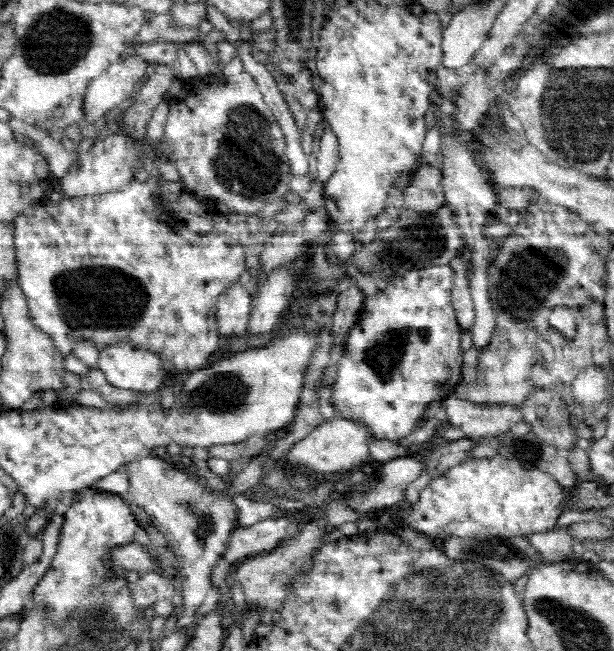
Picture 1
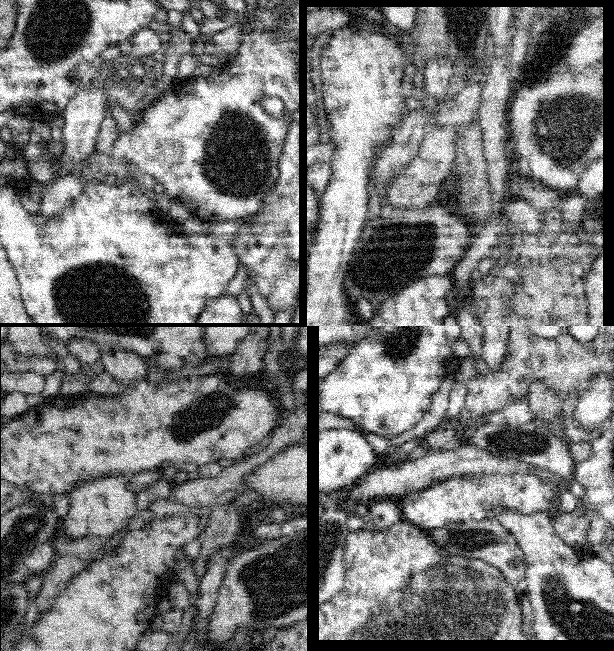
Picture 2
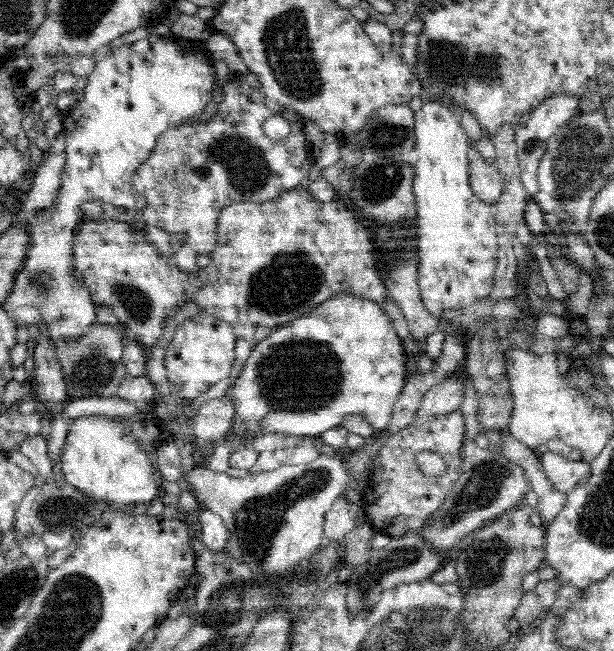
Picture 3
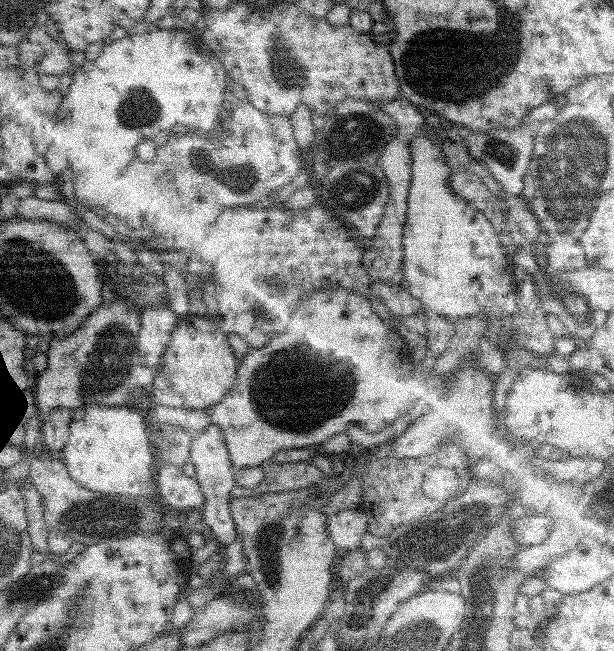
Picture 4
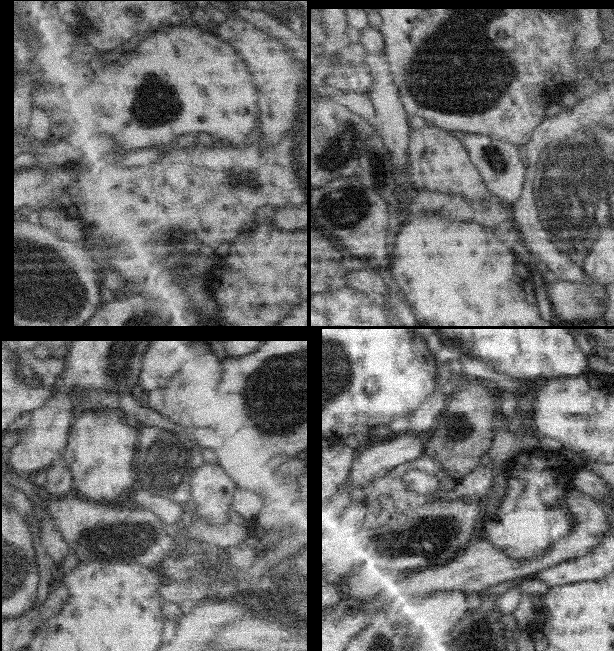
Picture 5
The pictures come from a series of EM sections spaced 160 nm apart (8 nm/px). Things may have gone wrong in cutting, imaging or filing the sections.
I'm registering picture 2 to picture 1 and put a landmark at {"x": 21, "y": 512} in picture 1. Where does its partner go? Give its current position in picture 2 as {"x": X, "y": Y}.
{"x": 21, "y": 513}

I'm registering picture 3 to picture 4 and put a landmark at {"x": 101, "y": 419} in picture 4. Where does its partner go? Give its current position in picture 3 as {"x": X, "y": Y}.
{"x": 94, "y": 414}

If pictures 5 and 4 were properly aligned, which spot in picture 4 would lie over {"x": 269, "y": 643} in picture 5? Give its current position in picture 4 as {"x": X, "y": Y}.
{"x": 269, "y": 625}

